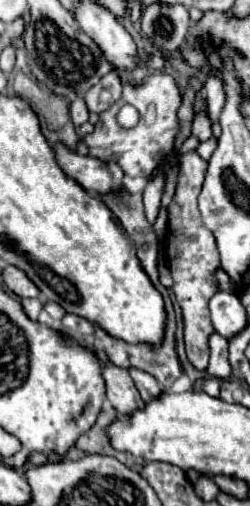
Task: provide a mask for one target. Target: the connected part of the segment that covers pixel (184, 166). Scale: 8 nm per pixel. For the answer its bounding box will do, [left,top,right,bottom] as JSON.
[166,151,220,369]

